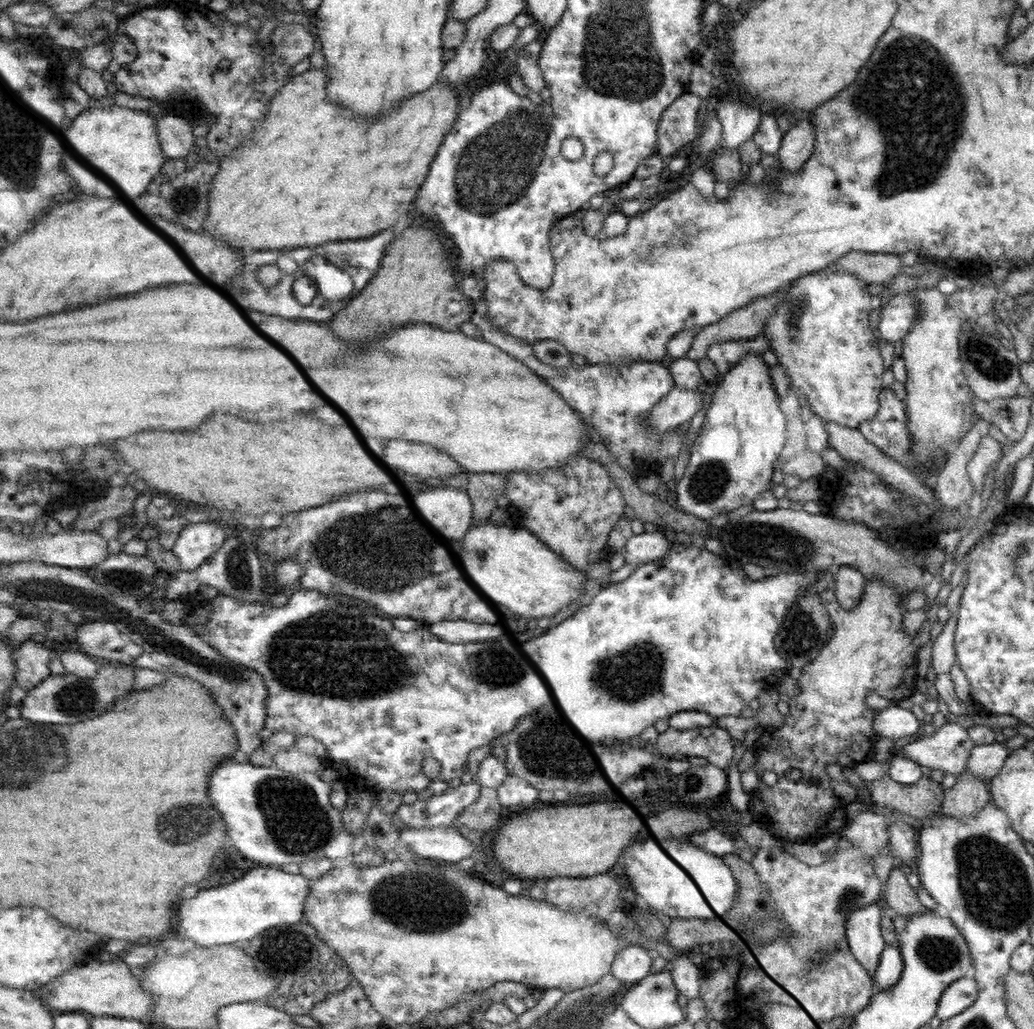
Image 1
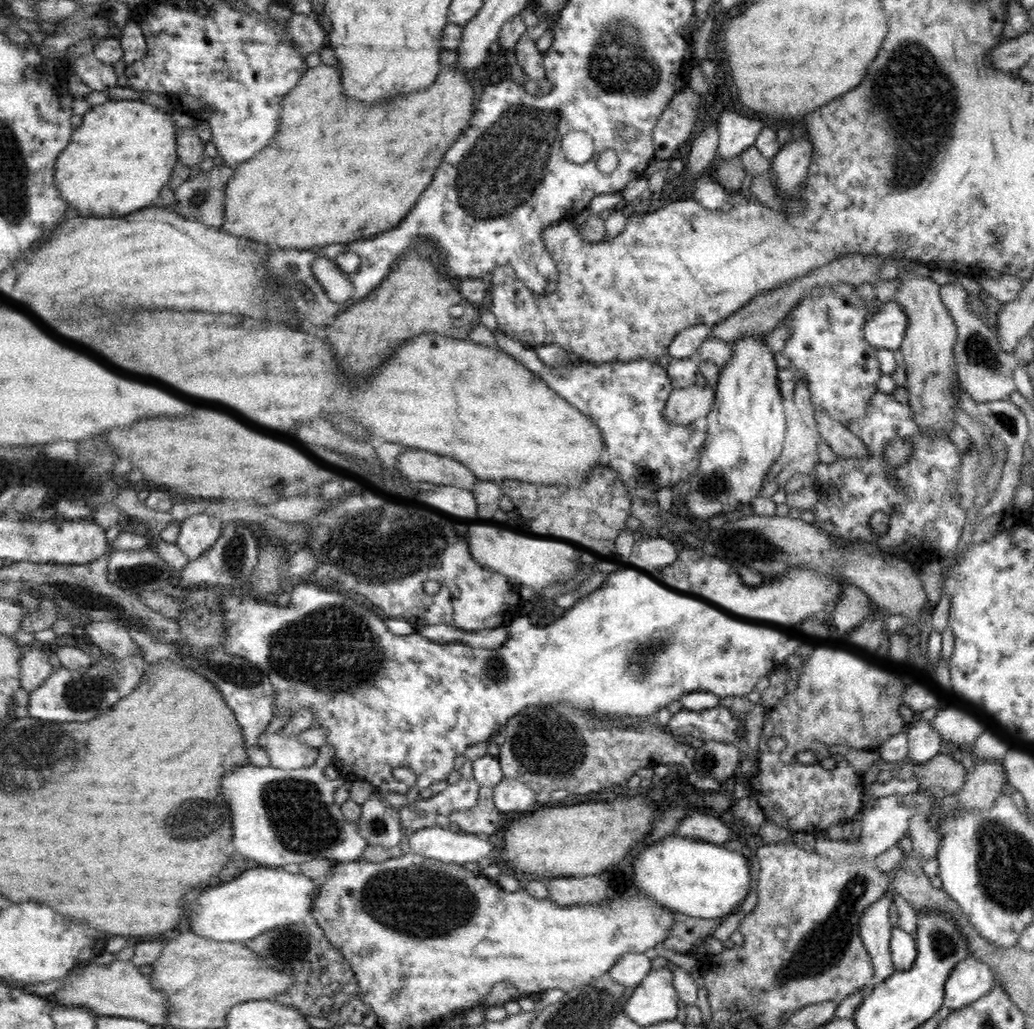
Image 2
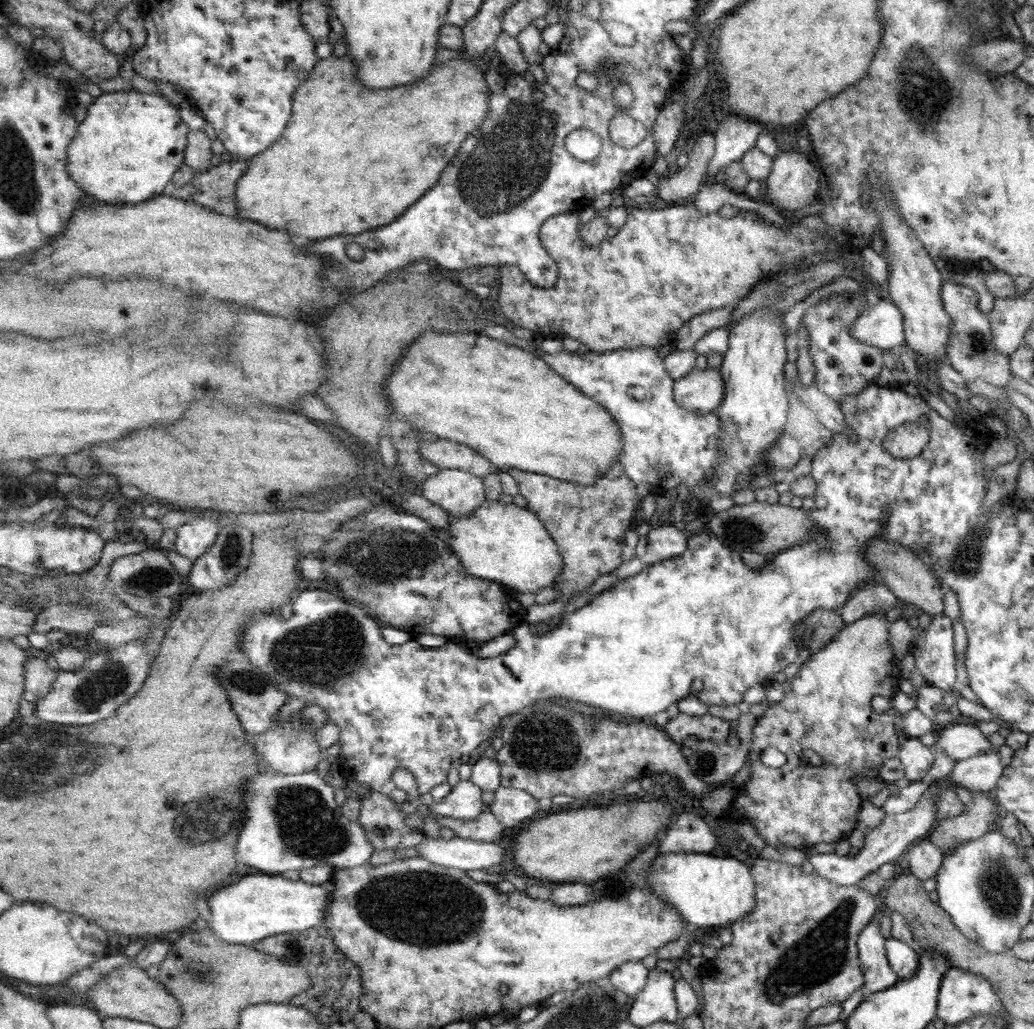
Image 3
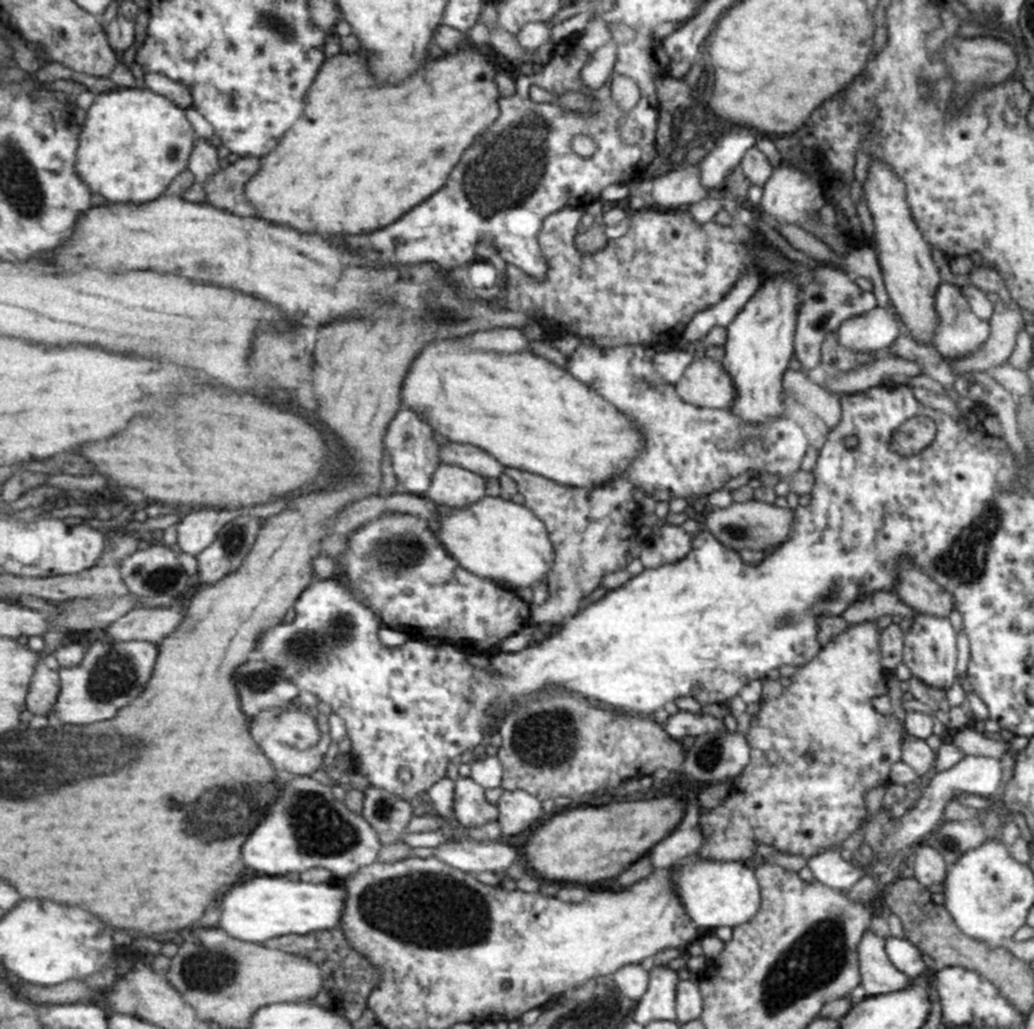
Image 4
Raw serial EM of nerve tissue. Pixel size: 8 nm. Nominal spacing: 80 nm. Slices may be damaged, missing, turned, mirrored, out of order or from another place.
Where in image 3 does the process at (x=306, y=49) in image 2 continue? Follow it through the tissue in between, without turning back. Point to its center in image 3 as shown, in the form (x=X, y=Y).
(x=315, y=16)

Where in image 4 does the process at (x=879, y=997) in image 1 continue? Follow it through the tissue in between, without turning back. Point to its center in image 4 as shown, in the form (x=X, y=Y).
(x=876, y=1027)

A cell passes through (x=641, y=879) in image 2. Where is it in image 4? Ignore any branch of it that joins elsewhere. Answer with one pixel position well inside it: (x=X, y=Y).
(x=718, y=895)

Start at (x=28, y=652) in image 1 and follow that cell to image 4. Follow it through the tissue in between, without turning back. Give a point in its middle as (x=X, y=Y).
(x=46, y=684)

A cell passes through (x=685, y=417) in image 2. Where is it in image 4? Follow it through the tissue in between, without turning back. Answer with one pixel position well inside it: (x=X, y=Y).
(x=706, y=385)

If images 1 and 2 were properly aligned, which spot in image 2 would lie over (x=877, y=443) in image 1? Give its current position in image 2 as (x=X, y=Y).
(x=876, y=449)

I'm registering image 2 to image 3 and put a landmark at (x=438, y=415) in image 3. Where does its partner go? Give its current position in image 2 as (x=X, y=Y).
(x=432, y=429)

